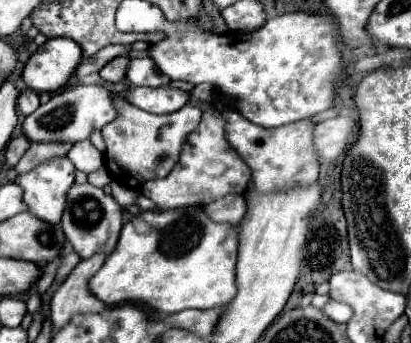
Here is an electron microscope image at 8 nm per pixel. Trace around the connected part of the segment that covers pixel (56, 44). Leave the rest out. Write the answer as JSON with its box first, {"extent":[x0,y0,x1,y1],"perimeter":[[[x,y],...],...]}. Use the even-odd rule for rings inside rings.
{"extent":[21,39,81,93],"perimeter":[[[47,39],[47,43],[29,57],[21,77],[25,85],[37,93],[55,93],[67,85],[79,61],[81,51],[73,39]]]}

